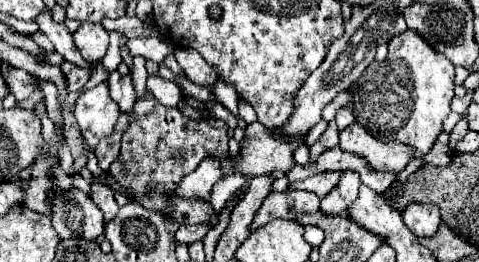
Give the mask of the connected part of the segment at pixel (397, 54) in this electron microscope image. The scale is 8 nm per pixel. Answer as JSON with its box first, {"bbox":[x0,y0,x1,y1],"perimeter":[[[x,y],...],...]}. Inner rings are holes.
{"bbox":[353,30,455,158],"perimeter":[[[407,30],[389,42],[387,60],[369,64],[363,76],[353,84],[353,104],[357,122],[377,140],[401,142],[405,146],[411,146],[417,158],[425,156],[437,142],[437,136],[443,132],[443,118],[451,112],[449,102],[455,96],[453,78],[455,78],[453,64],[449,64],[445,56],[437,56],[437,52],[433,52],[433,48],[429,48],[429,44],[425,44],[425,40],[417,36],[417,32]]]}

